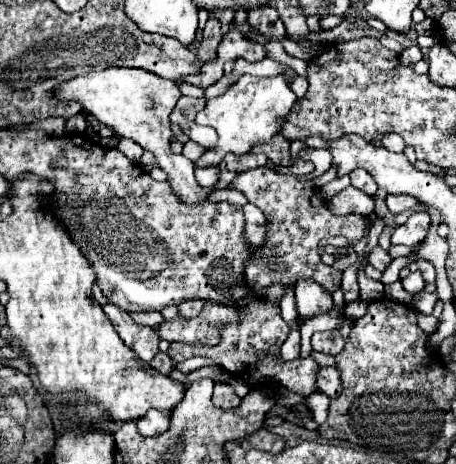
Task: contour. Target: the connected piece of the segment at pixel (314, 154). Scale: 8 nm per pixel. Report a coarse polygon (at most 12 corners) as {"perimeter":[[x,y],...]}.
{"perimeter":[[305,147],[298,157],[312,162],[311,174],[298,176],[301,181],[323,175],[332,164],[327,149]]}

